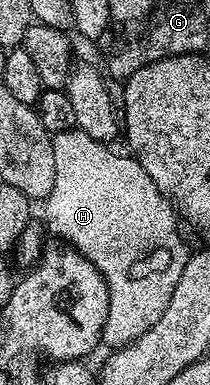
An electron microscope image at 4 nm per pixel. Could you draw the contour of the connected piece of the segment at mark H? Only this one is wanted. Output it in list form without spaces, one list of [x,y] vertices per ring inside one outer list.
[[[76,127],[54,133],[52,139],[55,187],[51,187],[43,202],[45,217],[57,236],[54,238],[64,239],[72,248],[78,249],[105,277],[109,288],[109,310],[101,340],[106,346],[111,345],[109,347],[125,346],[143,335],[163,315],[183,272],[187,250],[177,230],[179,218],[136,157],[124,152],[116,153],[106,142],[91,139],[91,135]]]

